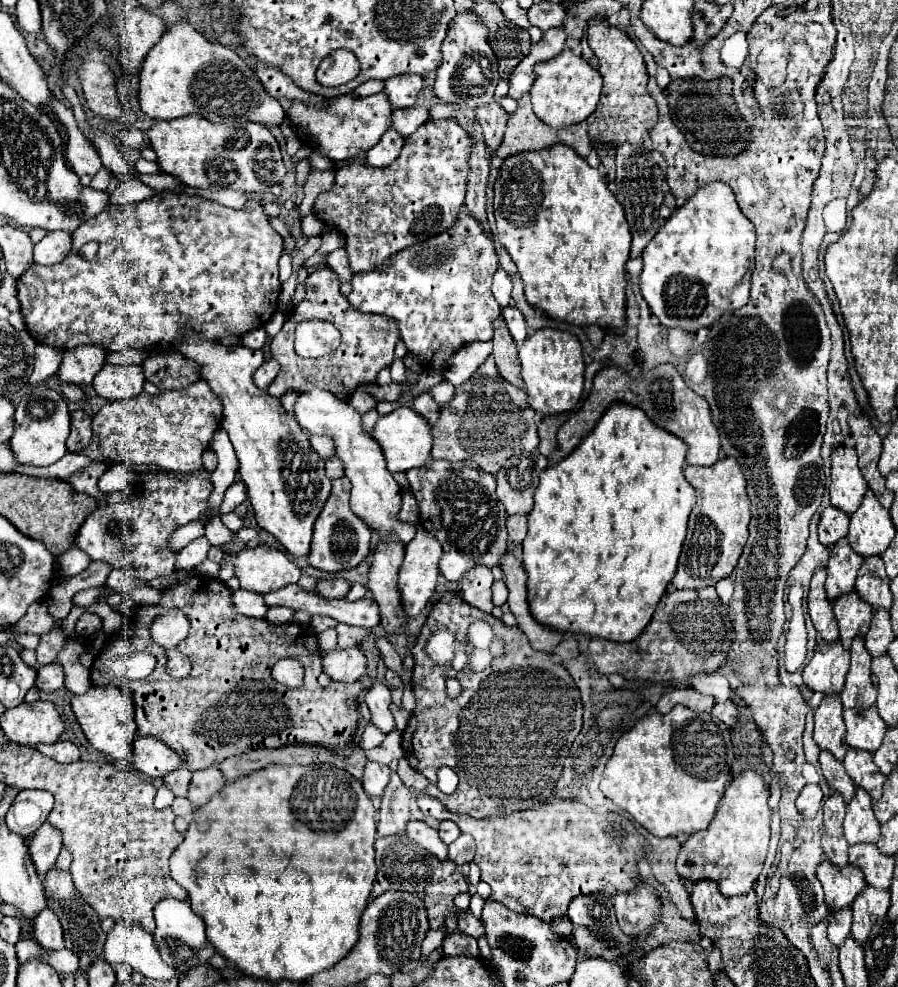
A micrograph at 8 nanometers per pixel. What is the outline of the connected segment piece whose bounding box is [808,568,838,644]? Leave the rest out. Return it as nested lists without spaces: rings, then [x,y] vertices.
[[[818,568],[808,592],[808,612],[814,622],[814,628],[818,630],[818,636],[826,644],[834,644],[838,640],[838,624],[832,614],[832,604],[828,602],[824,592],[824,580],[826,580],[826,570]]]

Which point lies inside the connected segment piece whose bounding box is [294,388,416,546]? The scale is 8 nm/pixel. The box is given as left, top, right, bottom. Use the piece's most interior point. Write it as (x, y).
(377, 503)

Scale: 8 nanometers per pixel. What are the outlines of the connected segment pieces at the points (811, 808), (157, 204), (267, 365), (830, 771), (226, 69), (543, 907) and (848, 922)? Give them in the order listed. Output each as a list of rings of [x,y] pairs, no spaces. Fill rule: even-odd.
[[[806,784],[796,800],[796,808],[804,818],[814,818],[822,806],[822,790],[818,784]]]
[[[158,192],[154,194],[150,200],[142,200],[136,204],[128,204],[128,206],[108,206],[102,210],[102,214],[94,216],[92,220],[86,220],[86,224],[80,224],[74,234],[72,234],[72,252],[70,256],[54,266],[38,266],[32,264],[16,282],[16,290],[18,290],[18,300],[20,300],[20,310],[26,318],[26,330],[30,332],[30,336],[34,336],[34,340],[38,344],[46,344],[52,348],[76,348],[82,344],[96,344],[102,346],[106,352],[122,352],[122,350],[146,350],[146,352],[168,352],[174,348],[176,342],[182,340],[182,336],[190,330],[200,332],[200,336],[204,340],[222,340],[226,336],[244,336],[250,330],[256,330],[264,324],[268,324],[268,320],[274,316],[276,308],[278,308],[278,296],[280,296],[280,280],[278,280],[278,260],[284,252],[284,240],[282,236],[270,226],[268,216],[262,210],[262,204],[256,200],[248,200],[250,204],[246,204],[240,210],[222,206],[214,200],[206,200],[200,196],[188,196],[182,192]],[[86,242],[98,242],[98,252],[94,256],[94,260],[86,260],[82,256],[78,256],[78,250],[86,244]],[[162,326],[168,328],[172,334],[162,334]]]
[[[270,358],[270,360],[266,360],[266,362],[254,372],[254,384],[258,384],[258,388],[266,390],[266,388],[272,384],[272,380],[276,378],[278,372],[280,372],[280,364]]]
[[[826,750],[820,752],[820,760],[818,760],[818,762],[820,762],[822,774],[824,774],[828,786],[830,786],[832,790],[836,790],[838,794],[842,794],[842,798],[844,798],[846,802],[850,802],[850,800],[854,798],[856,786],[854,786],[854,782],[850,782],[850,778],[846,776],[846,770],[844,770],[842,762],[840,762],[840,760],[834,760],[832,754],[826,752]]]
[[[186,20],[170,26],[160,42],[146,54],[140,88],[140,110],[156,120],[174,120],[198,114],[210,122],[250,120],[266,126],[280,126],[284,110],[258,80],[254,66],[236,50],[210,42],[198,34]]]
[[[418,792],[418,808],[436,818],[436,820],[452,820],[458,824],[460,832],[472,834],[476,840],[476,856],[474,862],[482,872],[482,880],[492,886],[492,900],[502,902],[508,910],[514,912],[530,912],[540,920],[550,922],[556,916],[564,916],[570,900],[578,894],[592,894],[600,890],[608,892],[630,892],[636,882],[636,862],[638,854],[646,852],[644,836],[634,828],[632,822],[612,812],[596,812],[590,810],[582,802],[574,800],[554,800],[552,804],[540,810],[524,810],[514,812],[506,818],[480,818],[474,820],[464,814],[454,814],[444,808],[442,802],[430,798],[424,792]]]
[[[850,908],[832,912],[830,926],[828,926],[828,940],[834,946],[840,946],[850,936],[850,926],[852,926],[852,910]]]

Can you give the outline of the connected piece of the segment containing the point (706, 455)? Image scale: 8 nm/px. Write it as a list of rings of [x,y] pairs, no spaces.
[[[660,364],[654,370],[638,374],[638,376],[630,376],[628,372],[624,372],[616,366],[610,366],[602,372],[598,372],[598,376],[594,380],[592,394],[570,416],[570,420],[566,420],[562,424],[562,428],[558,430],[558,444],[560,444],[560,452],[564,456],[568,456],[580,444],[580,440],[596,426],[596,422],[600,420],[600,416],[608,410],[608,406],[612,402],[624,402],[624,404],[630,404],[630,406],[644,410],[646,416],[658,428],[662,428],[662,430],[678,436],[680,440],[684,440],[684,444],[688,446],[688,454],[686,454],[688,464],[712,466],[720,458],[718,430],[710,420],[708,402],[686,386],[686,382],[682,380],[682,376],[678,374],[678,370],[672,364]]]

